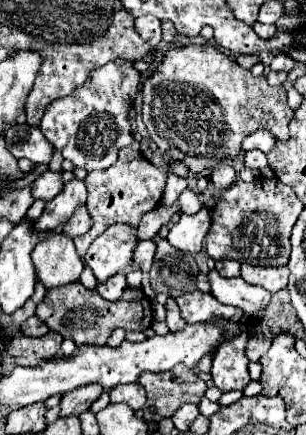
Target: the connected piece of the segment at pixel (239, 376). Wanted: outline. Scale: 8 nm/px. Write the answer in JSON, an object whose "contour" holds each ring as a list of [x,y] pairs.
{"contour":[[[238,335],[228,343],[222,343],[214,353],[212,381],[214,385],[226,393],[234,389],[244,389],[250,381],[248,375],[248,357],[244,355],[246,335]]]}

